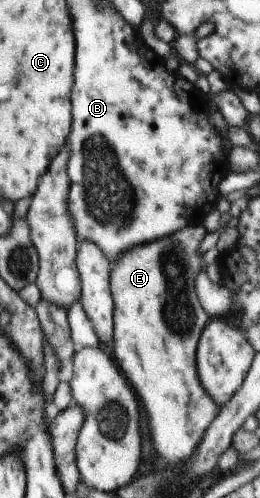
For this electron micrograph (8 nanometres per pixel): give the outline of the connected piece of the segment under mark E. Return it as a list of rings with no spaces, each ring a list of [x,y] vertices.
[[[204,224],[180,228],[166,238],[134,246],[132,250],[124,252],[110,268],[114,310],[114,358],[132,388],[136,390],[138,398],[142,400],[158,460],[166,468],[172,466],[172,470],[176,472],[182,472],[184,466],[190,464],[192,452],[202,442],[204,432],[220,411],[220,406],[216,406],[216,402],[202,388],[196,370],[196,344],[211,319],[196,295],[194,280],[204,264],[199,248],[207,233]]]

